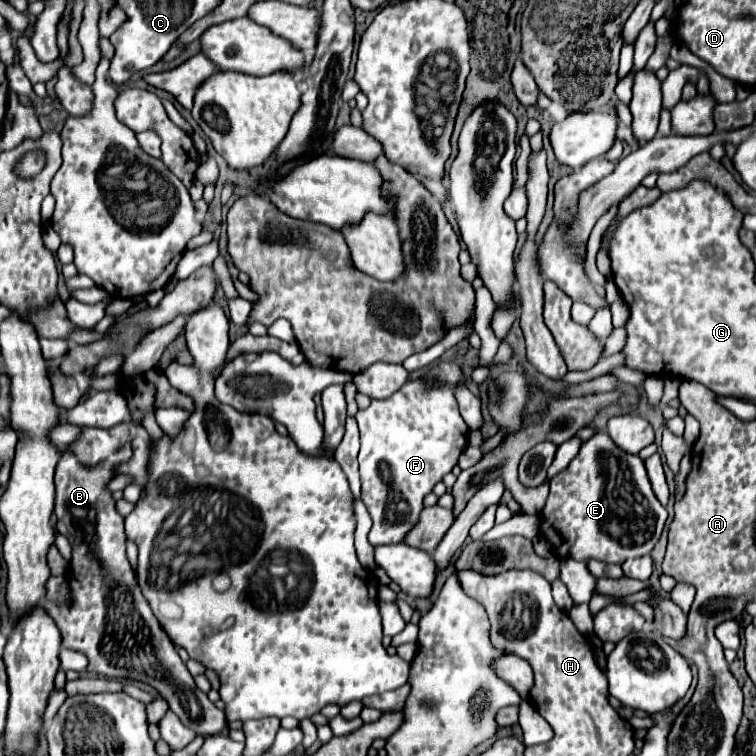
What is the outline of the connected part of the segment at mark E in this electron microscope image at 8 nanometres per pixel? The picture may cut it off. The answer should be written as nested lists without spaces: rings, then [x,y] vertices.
[[[598,432],[582,444],[582,450],[568,464],[568,468],[550,480],[550,494],[540,518],[540,534],[546,538],[558,558],[572,558],[576,562],[600,560],[604,564],[624,564],[628,558],[640,558],[652,552],[662,536],[668,512],[658,502],[658,498],[654,498],[640,456],[618,450],[606,432]]]

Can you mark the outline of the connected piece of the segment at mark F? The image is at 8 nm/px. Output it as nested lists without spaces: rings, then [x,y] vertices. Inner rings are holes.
[[[418,378],[406,382],[386,400],[372,400],[355,419],[360,434],[362,502],[374,522],[368,540],[372,546],[402,542],[418,524],[424,496],[456,466],[458,456],[468,446],[466,422],[448,386],[434,390]]]

